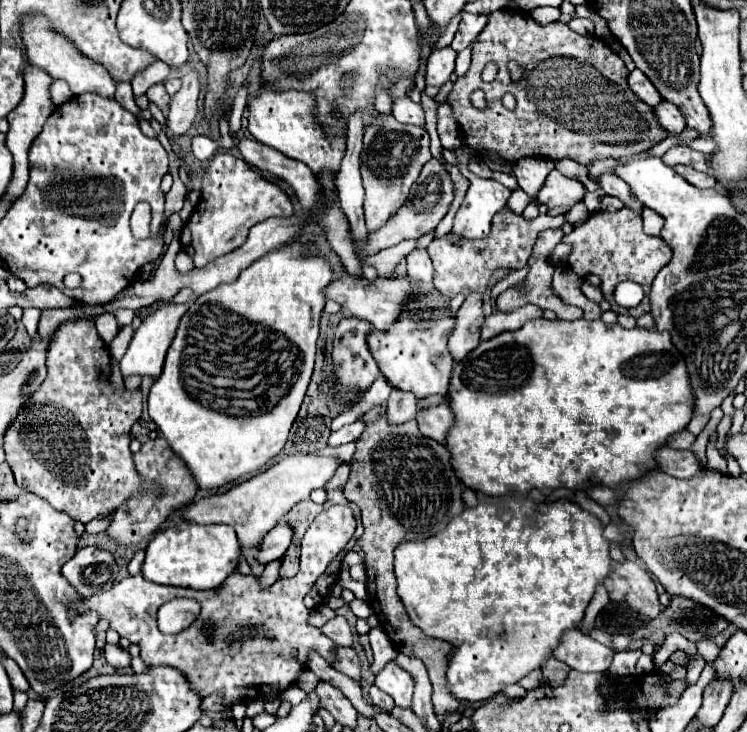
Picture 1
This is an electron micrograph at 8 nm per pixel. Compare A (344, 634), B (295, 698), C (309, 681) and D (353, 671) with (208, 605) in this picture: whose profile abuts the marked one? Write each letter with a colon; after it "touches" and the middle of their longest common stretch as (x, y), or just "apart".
A: touches (328, 636)
B: touches (287, 688)
C: touches (301, 675)
D: touches (336, 654)

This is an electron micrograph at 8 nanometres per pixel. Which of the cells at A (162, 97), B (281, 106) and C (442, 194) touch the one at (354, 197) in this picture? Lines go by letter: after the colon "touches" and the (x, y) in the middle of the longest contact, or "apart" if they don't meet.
A: apart
B: touches (342, 155)
C: touches (361, 243)

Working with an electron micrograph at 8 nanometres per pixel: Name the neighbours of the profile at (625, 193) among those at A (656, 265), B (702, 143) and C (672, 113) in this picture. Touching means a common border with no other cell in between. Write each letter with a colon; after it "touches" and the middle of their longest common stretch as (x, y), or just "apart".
A: touches (632, 210)
B: apart
C: apart

